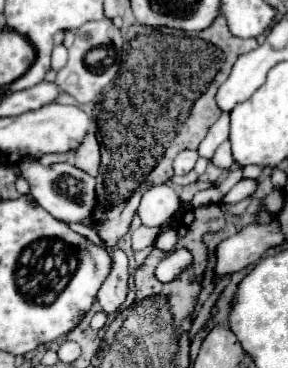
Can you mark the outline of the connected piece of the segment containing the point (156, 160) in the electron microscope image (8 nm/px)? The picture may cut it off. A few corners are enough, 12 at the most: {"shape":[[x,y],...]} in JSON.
{"shape":[[128,31],[94,107],[98,235],[128,295],[116,249],[144,191],[174,175],[222,113],[216,91],[256,39]]}

